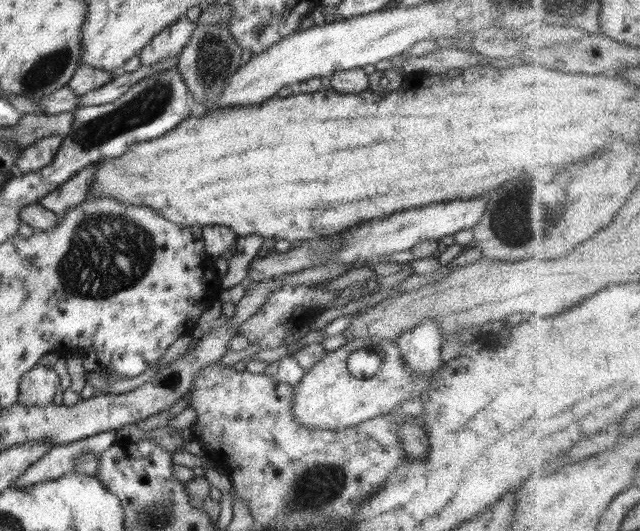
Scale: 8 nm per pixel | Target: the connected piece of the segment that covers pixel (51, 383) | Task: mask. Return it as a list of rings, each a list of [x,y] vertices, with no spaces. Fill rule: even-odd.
[[[38,363],[21,376],[16,403],[35,406],[51,404],[59,389],[59,382],[56,371]]]

